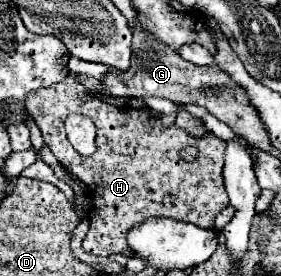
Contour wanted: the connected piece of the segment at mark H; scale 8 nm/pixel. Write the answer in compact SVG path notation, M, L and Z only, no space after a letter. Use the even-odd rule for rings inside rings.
M69 75L56 85L30 91L25 99L25 107L42 131L44 143L48 143L68 173L86 183L88 195L94 201L94 209L88 213L90 229L82 241L84 251L98 255L98 249L128 249L126 233L130 227L152 217L166 219L172 215L176 221L214 229L214 217L228 207L222 177L226 141L214 133L194 139L176 125L164 127L160 113L152 109L116 107L88 93L86 87ZM70 113L92 115L98 133L94 155L82 157L66 139L64 122ZM188 145L198 145L200 149L194 161L184 161L178 155Z

